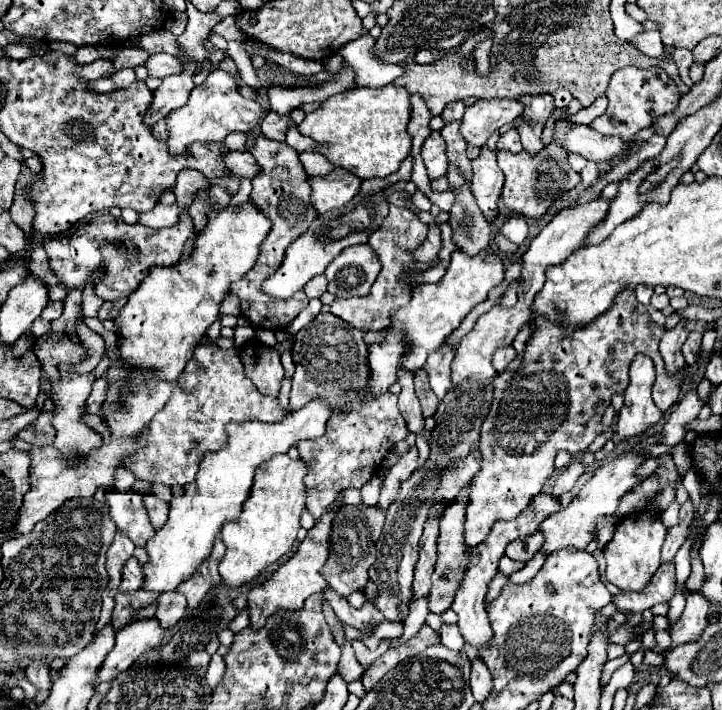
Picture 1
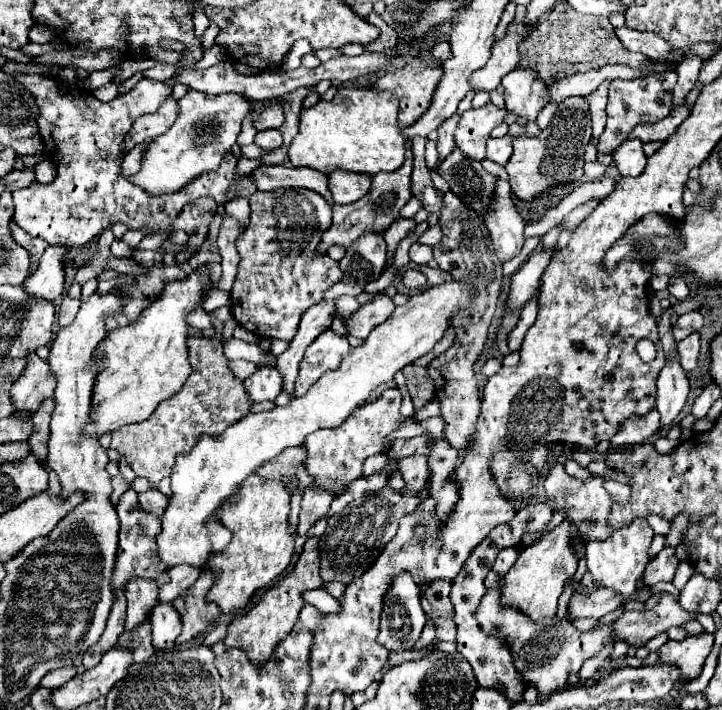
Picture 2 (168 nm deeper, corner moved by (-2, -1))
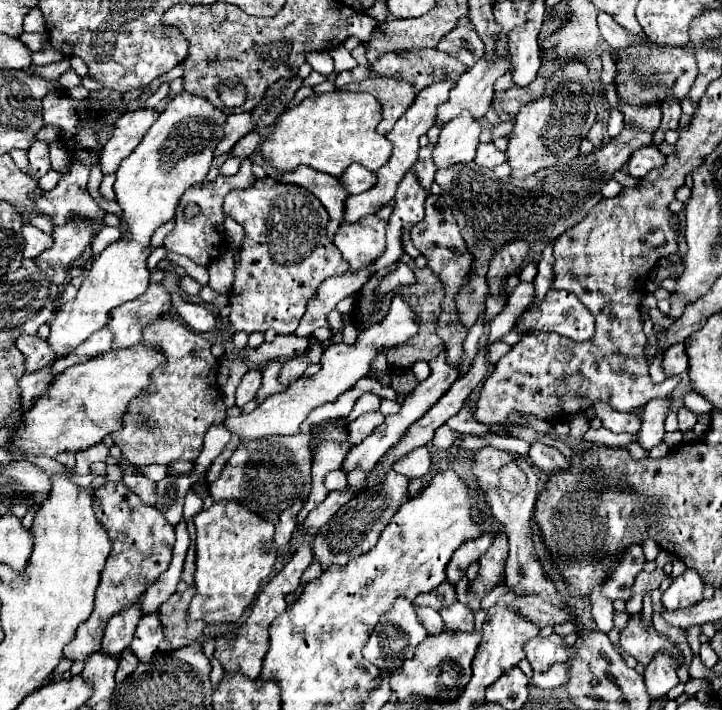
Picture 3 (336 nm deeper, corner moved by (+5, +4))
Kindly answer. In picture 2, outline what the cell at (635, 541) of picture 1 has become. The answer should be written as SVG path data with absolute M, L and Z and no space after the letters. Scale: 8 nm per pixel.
M633 521L627 527L617 529L607 541L593 547L593 541L587 543L587 567L593 573L595 581L601 581L605 587L615 589L625 599L637 591L637 583L643 579L645 567L649 563L649 549L653 541L653 529L647 521Z

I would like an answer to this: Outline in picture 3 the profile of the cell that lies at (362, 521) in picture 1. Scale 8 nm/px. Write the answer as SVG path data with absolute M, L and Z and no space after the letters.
M390 470L382 484L372 486L366 494L350 500L346 506L342 506L328 524L324 524L314 540L314 556L322 564L322 568L328 568L332 564L346 564L350 558L360 556L368 552L382 534L384 526L390 522L390 518L398 512L398 508L408 500L408 476L398 476L394 470Z

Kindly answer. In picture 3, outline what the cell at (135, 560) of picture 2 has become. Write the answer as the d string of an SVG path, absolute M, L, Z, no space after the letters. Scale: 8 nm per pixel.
M108 483L106 486L100 486L96 490L96 500L94 500L94 508L96 508L96 518L98 522L104 526L104 530L108 532L108 538L112 542L112 550L110 550L110 556L106 560L106 566L104 566L104 572L100 574L100 584L96 588L96 602L94 602L94 612L92 616L78 628L76 636L72 642L68 642L64 646L64 658L76 662L84 662L88 656L92 656L94 652L100 650L100 642L102 642L102 636L104 636L104 628L106 628L106 622L116 614L116 612L122 612L126 606L134 604L150 584L154 584L158 580L158 576L168 568L170 560L172 560L172 544L174 544L174 528L166 522L166 518L154 508L154 506L148 506L148 504L142 504L138 500L138 496L134 496L128 488L122 483L117 484Z

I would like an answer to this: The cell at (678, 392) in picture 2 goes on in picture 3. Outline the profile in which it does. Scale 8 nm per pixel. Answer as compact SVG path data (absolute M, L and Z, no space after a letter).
M670 398L666 400L650 400L644 406L644 416L642 416L642 428L638 432L636 442L644 448L644 450L652 450L654 446L658 446L664 438L664 416L668 412L670 406Z

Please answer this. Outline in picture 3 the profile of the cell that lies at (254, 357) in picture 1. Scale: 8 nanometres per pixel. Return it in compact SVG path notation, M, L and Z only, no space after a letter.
M258 368L248 370L248 372L242 376L242 380L240 380L238 388L236 388L236 406L242 408L246 402L254 400L260 384L262 384L262 372L260 372Z

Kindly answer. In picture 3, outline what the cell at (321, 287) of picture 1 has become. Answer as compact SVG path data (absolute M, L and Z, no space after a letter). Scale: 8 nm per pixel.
M300 166L290 174L282 174L280 182L302 186L302 188L310 190L324 204L324 208L330 214L328 238L332 238L336 234L336 228L340 226L342 218L344 218L344 204L350 196L344 190L344 184L340 182L340 178L328 176L324 172L316 172L314 168L308 168L308 166Z

